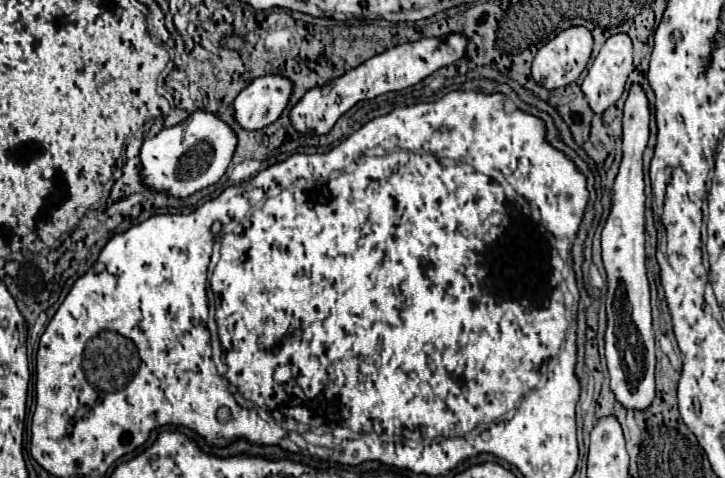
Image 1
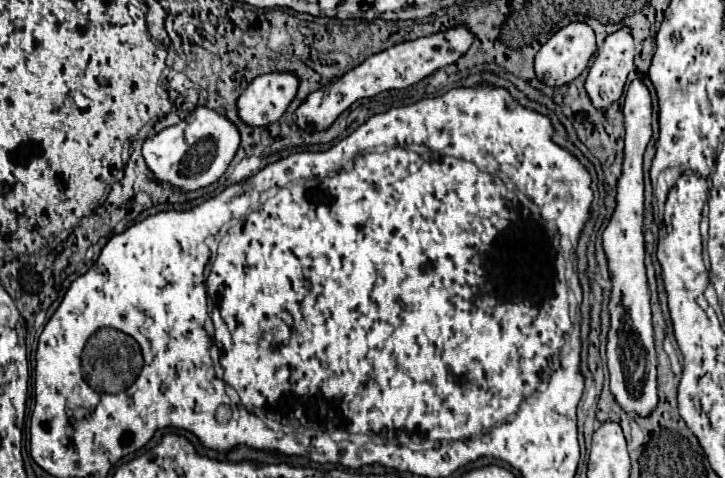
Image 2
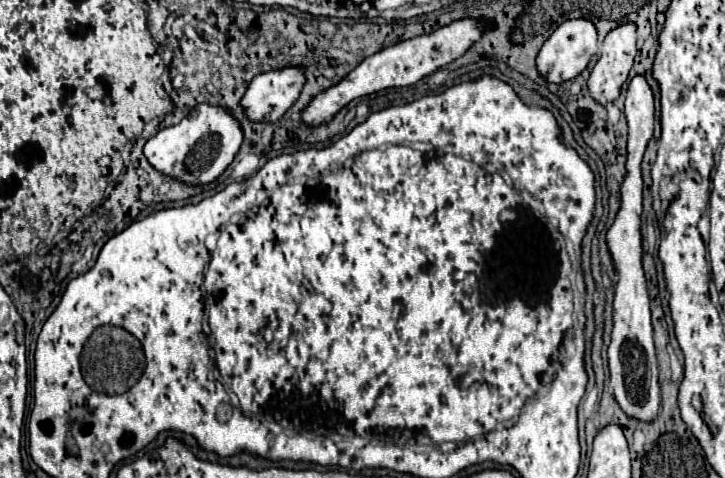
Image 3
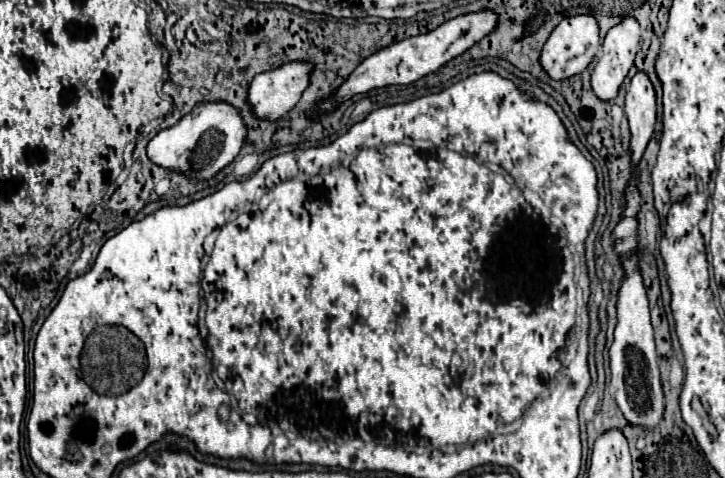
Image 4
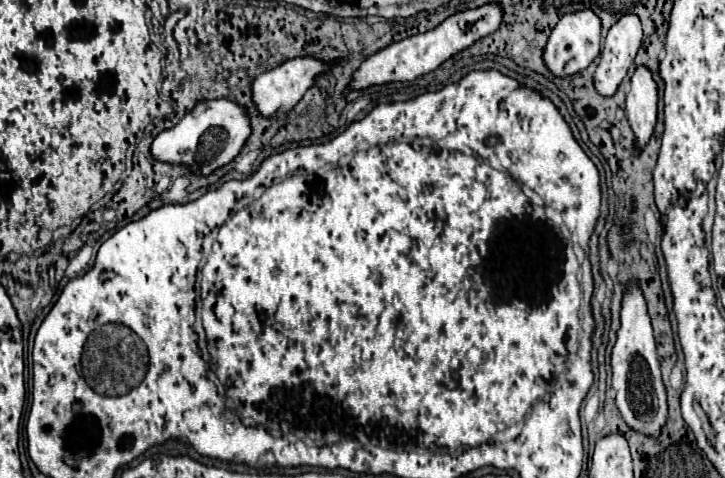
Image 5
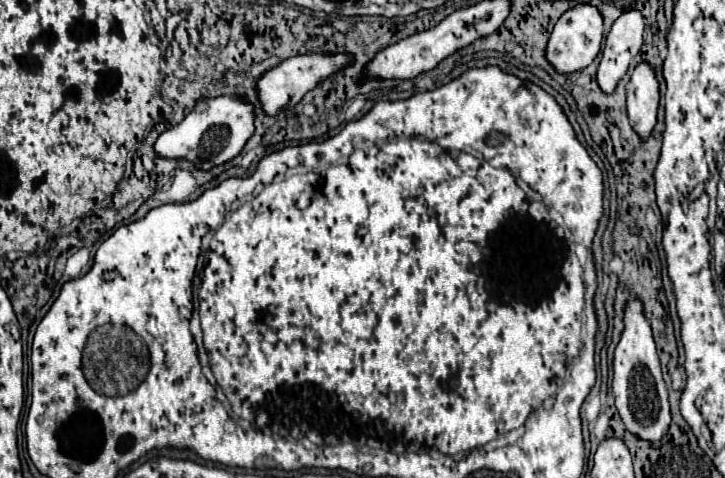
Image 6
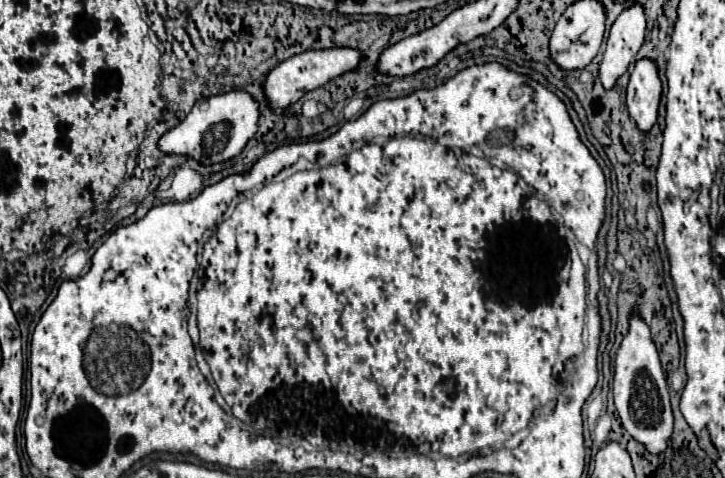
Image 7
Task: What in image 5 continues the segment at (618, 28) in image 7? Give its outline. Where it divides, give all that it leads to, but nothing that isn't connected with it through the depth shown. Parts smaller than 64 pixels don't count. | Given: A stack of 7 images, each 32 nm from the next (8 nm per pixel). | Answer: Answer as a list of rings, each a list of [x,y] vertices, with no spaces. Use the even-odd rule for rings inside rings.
[[[624,14],[606,34],[600,62],[594,72],[594,88],[600,96],[616,94],[620,82],[628,74],[634,56],[642,44],[642,24],[638,16]]]

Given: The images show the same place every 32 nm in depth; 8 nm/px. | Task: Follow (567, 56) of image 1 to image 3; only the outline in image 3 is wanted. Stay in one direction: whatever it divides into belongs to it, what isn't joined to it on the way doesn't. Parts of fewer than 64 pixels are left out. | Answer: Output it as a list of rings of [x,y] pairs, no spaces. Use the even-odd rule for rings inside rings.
[[[568,20],[568,24],[562,24],[556,28],[556,32],[544,42],[544,46],[538,52],[536,66],[538,74],[546,78],[550,84],[562,84],[572,78],[576,78],[590,62],[590,58],[598,52],[598,40],[596,40],[596,28],[588,24],[588,20]]]

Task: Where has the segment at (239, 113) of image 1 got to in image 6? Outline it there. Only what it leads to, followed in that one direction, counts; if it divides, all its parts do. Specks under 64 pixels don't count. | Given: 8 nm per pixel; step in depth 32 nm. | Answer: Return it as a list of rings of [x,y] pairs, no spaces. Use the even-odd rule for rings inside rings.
[[[302,54],[302,56],[294,56],[294,58],[284,60],[276,68],[262,74],[258,78],[258,82],[256,82],[258,102],[260,102],[262,110],[264,110],[264,114],[276,116],[276,114],[280,114],[284,110],[294,108],[308,90],[312,90],[316,84],[320,84],[320,80],[324,80],[324,76],[334,74],[336,68],[344,68],[344,64],[352,64],[352,56],[348,56],[348,54],[340,54],[340,56]]]

